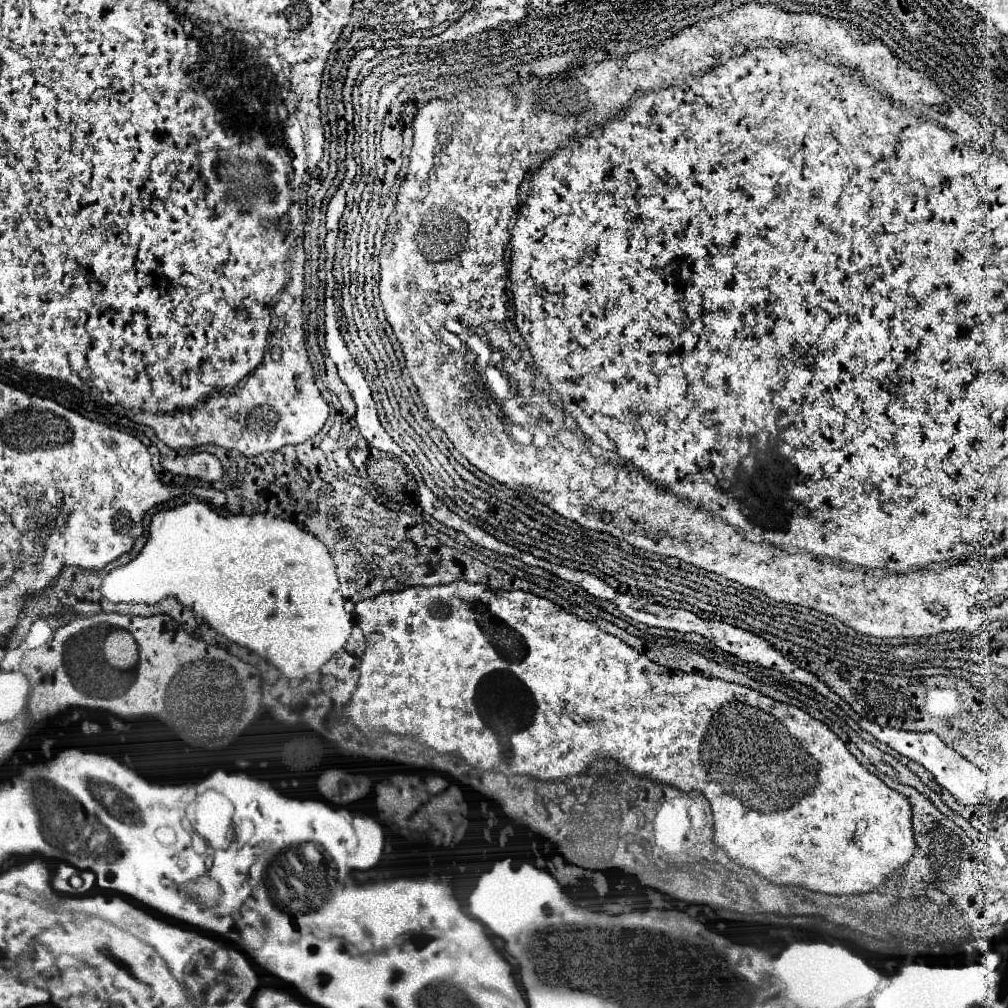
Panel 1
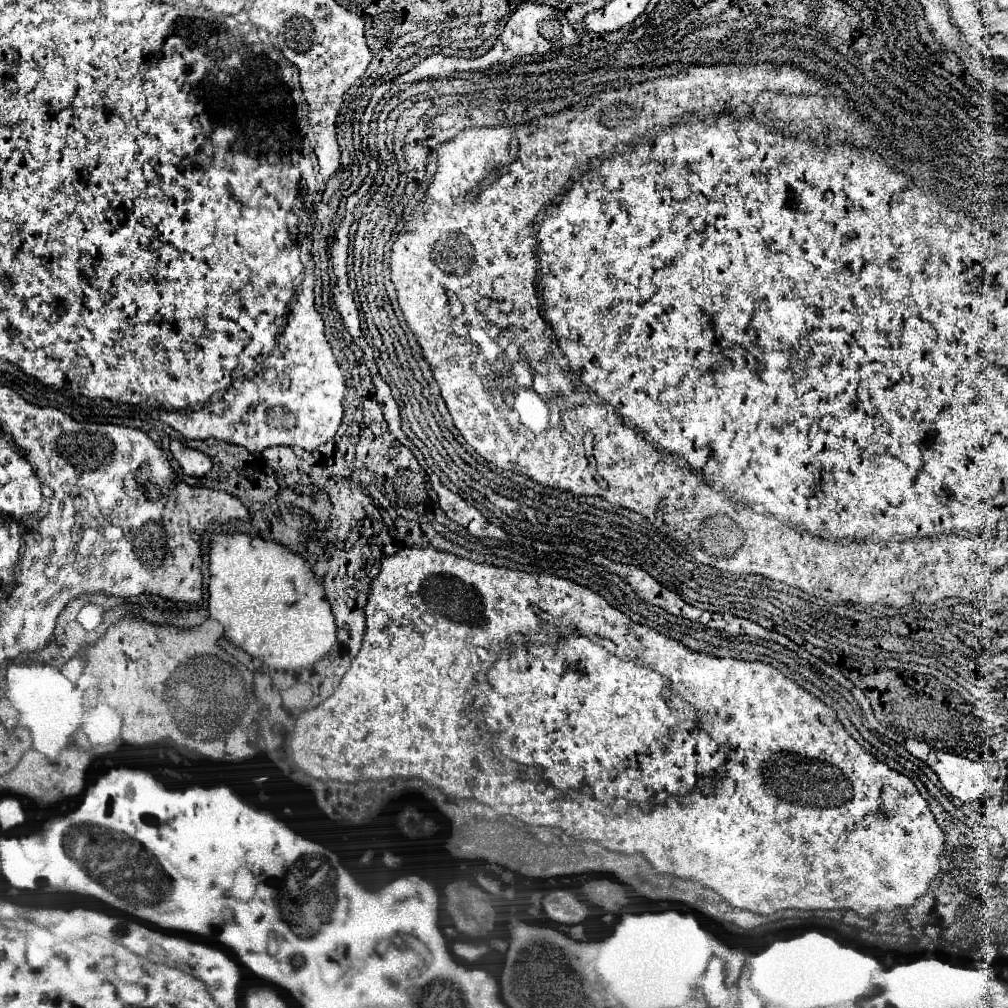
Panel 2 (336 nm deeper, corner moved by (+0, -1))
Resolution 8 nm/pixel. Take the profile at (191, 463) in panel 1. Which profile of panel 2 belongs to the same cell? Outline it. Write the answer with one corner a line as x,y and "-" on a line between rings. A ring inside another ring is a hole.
180,440
170,442
170,452
172,452
174,460
180,464
182,472
188,476
204,476
212,466
212,462
206,454
202,454
200,450
186,448

